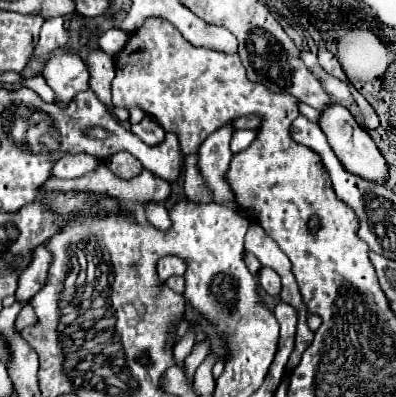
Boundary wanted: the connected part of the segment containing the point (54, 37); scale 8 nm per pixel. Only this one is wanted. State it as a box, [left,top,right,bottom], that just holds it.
[23,17,69,77]

